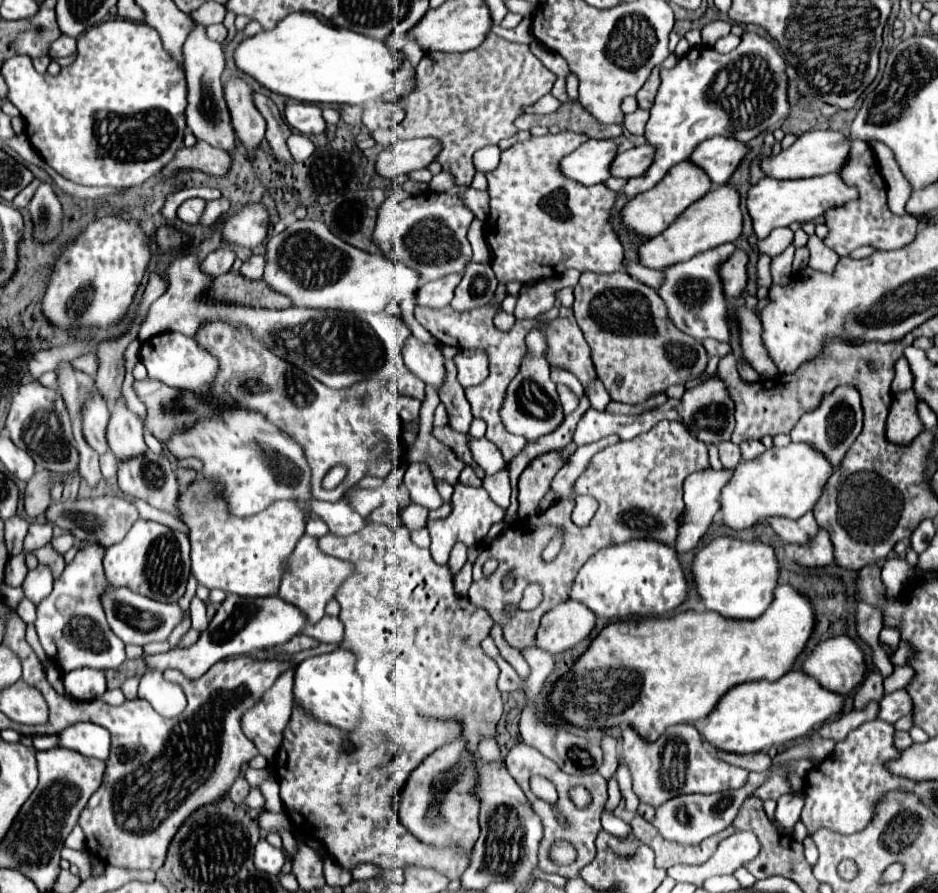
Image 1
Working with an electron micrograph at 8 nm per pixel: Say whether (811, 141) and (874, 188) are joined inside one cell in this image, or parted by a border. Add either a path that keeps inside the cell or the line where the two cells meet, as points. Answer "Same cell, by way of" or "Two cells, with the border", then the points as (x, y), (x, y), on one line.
Two cells, with the border (839, 173), (844, 169), (845, 163), (848, 162), (848, 160), (850, 159), (851, 143)

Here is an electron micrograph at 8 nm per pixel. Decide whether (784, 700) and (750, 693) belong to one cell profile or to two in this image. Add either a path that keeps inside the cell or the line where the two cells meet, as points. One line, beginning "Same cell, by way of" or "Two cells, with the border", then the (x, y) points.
Same cell, by way of (760, 691)

